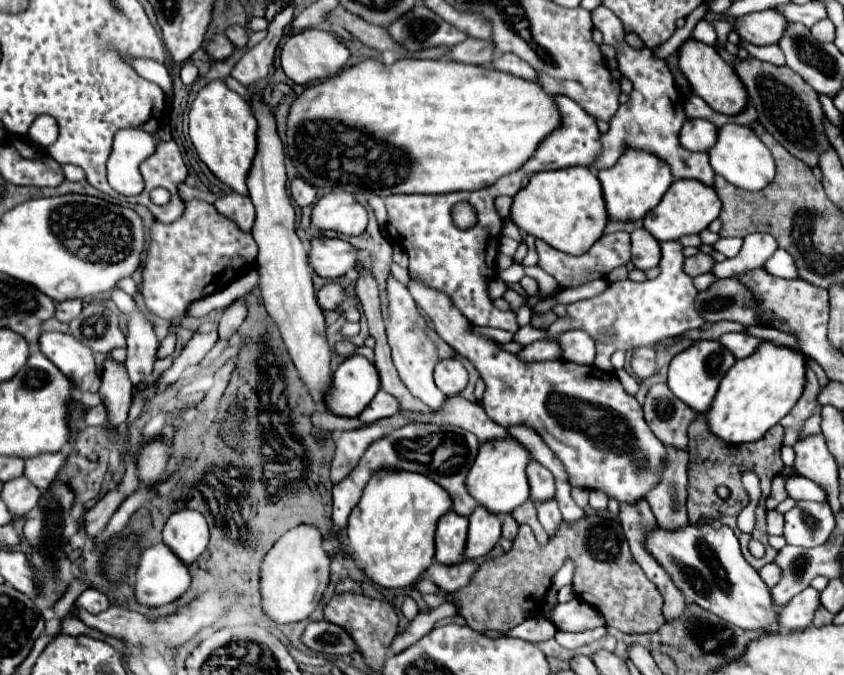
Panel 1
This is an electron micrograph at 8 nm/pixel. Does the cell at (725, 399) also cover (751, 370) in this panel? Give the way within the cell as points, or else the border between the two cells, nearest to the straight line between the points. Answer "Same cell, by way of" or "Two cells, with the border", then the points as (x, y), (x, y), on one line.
Same cell, by way of (740, 387)

